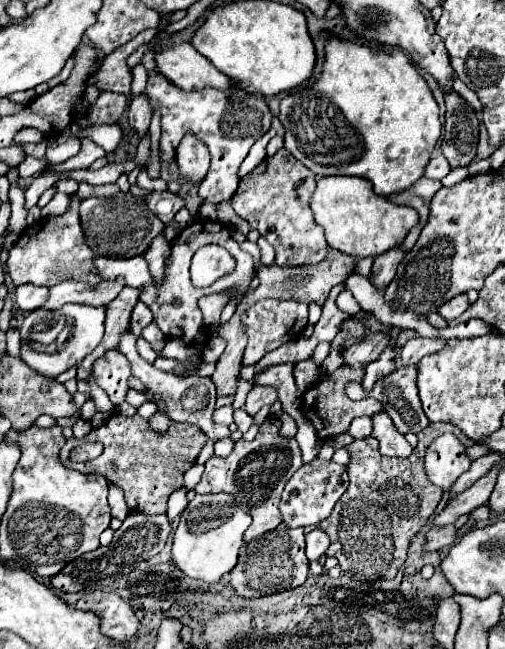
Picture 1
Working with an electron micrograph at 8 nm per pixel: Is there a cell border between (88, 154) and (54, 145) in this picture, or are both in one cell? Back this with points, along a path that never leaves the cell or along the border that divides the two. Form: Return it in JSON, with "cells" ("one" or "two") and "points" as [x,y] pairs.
{"cells":"two","points":[[50,166],[59,163],[64,163],[65,161],[68,161],[71,157],[77,155],[81,148],[81,140]]}

